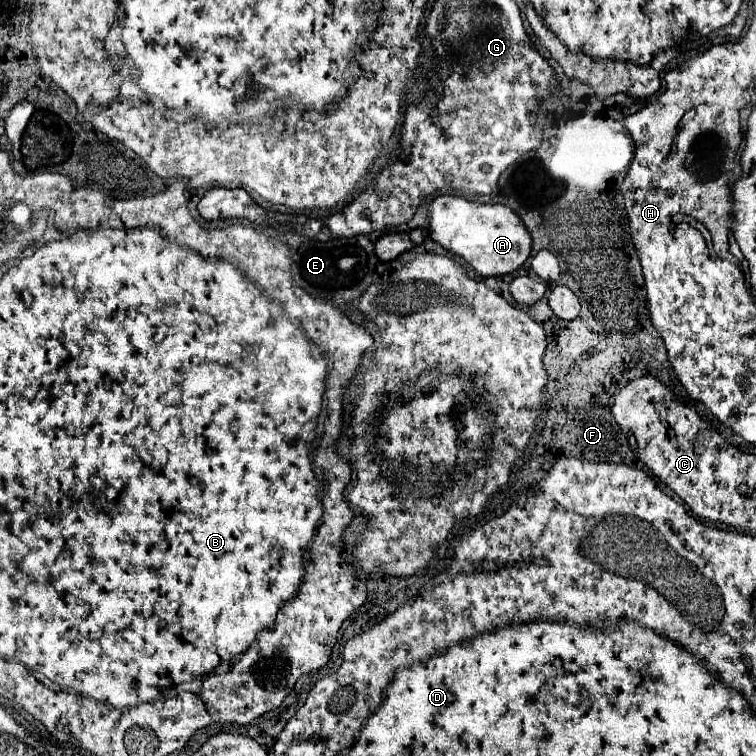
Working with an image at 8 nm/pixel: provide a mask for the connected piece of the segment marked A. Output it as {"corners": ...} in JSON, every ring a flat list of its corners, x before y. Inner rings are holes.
{"corners":[[442,195,428,205,428,215,428,239,462,257,482,277,514,273,530,257,532,239,520,217,506,205,482,205,464,197]]}

